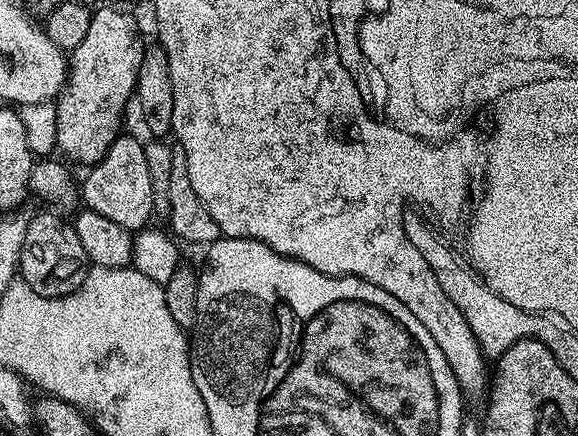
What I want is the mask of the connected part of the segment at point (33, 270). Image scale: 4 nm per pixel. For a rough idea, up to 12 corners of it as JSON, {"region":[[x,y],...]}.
{"region":[[58,212],[27,222],[22,280],[64,297],[89,262],[74,224]]}

